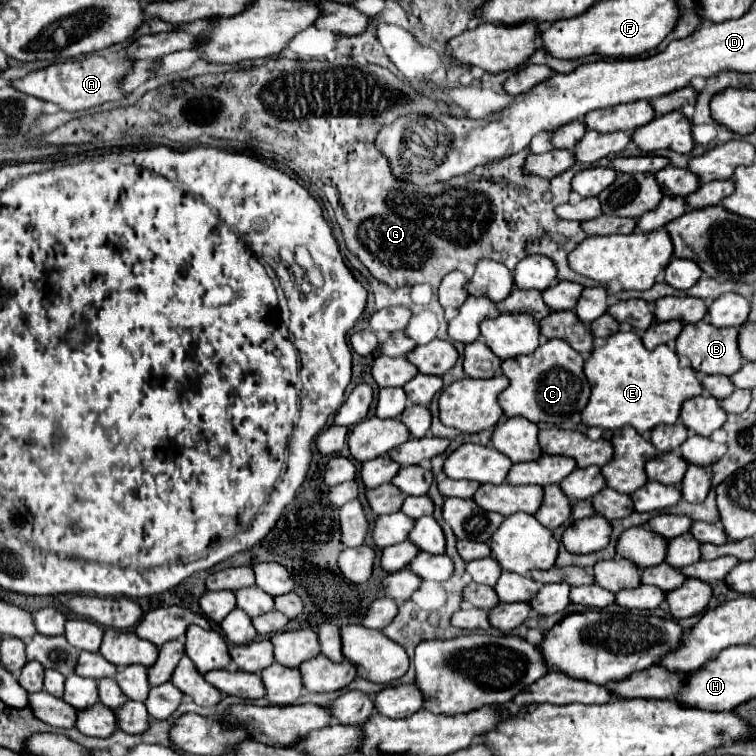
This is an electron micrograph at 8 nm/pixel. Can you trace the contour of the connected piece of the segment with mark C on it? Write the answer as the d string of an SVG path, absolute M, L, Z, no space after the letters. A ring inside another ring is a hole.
M549 339L539 345L531 355L513 357L503 361L503 375L509 377L509 387L499 395L499 405L507 417L521 415L533 423L553 423L559 425L567 421L573 413L585 409L591 387L583 373L583 357L575 349L569 349L565 341Z

